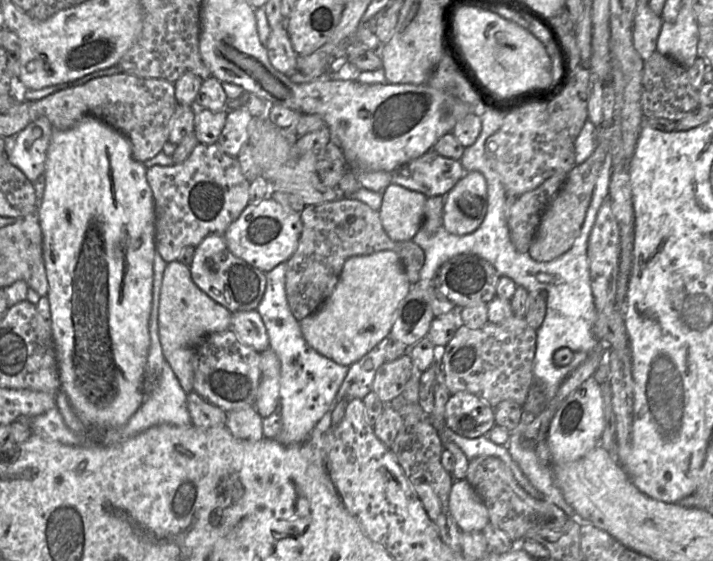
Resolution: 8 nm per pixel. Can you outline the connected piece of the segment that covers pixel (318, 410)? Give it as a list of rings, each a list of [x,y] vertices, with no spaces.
[[[283,262],[265,273],[266,288],[256,311],[266,328],[269,348],[276,353],[281,365],[279,392],[281,431],[276,441],[289,446],[301,444],[307,439],[315,425],[330,408],[348,373],[349,366],[330,360],[306,343],[299,322],[292,315],[287,301],[286,270],[287,263]]]

